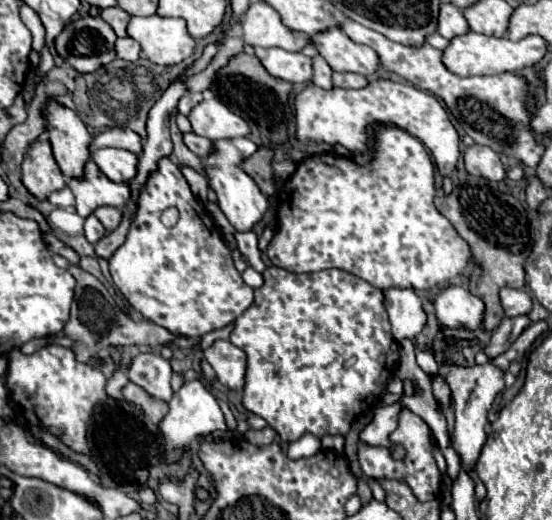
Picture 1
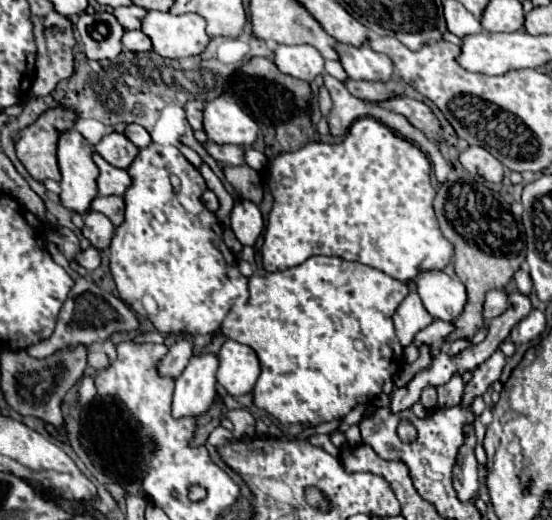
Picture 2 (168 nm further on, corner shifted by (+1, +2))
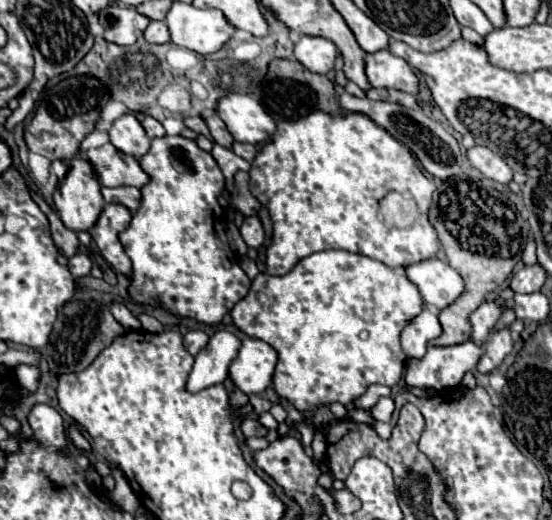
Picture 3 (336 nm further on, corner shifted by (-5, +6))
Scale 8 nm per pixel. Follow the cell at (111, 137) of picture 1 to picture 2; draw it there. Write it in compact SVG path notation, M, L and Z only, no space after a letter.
M130 123L128 127L126 127L126 131L124 131L124 135L136 145L136 147L148 147L150 145L150 133L142 127L142 125L138 125L138 123Z

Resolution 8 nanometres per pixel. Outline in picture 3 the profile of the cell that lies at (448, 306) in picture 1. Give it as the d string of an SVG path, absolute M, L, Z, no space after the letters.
M438 257L406 267L406 277L416 283L428 305L444 309L464 293L464 279L456 269Z

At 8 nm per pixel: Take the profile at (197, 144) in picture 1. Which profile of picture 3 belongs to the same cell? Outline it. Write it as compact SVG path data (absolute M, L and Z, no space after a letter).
M232 143L232 147L230 147L238 157L242 157L242 159L246 159L246 161L254 161L254 157L256 157L256 147L254 145L248 145L248 143Z

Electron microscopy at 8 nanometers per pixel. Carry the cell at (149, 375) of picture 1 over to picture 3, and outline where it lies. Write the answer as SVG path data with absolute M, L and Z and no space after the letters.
M188 331L184 335L184 347L190 355L196 355L202 347L206 347L208 343L208 335L204 331Z

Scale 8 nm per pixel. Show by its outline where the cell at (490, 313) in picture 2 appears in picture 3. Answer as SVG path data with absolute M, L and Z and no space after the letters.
M494 299L484 301L472 315L470 315L470 323L472 323L472 339L482 345L490 333L490 329L494 327L494 323L500 319L500 315L504 313L504 305L496 303Z

